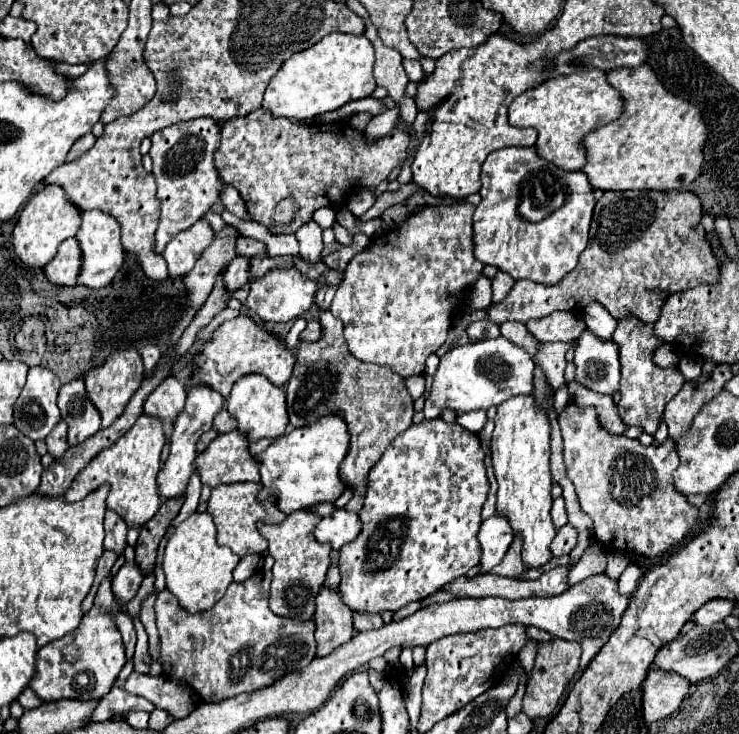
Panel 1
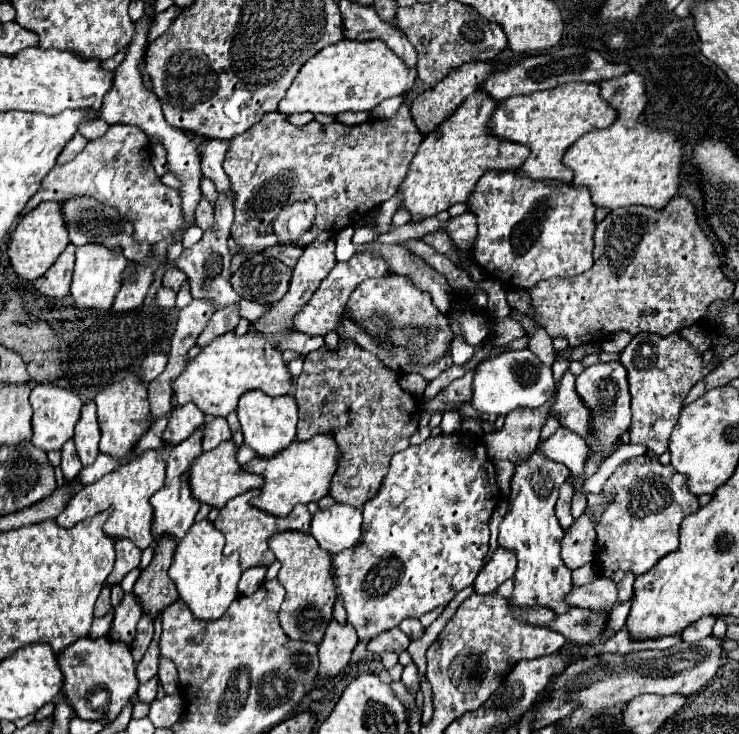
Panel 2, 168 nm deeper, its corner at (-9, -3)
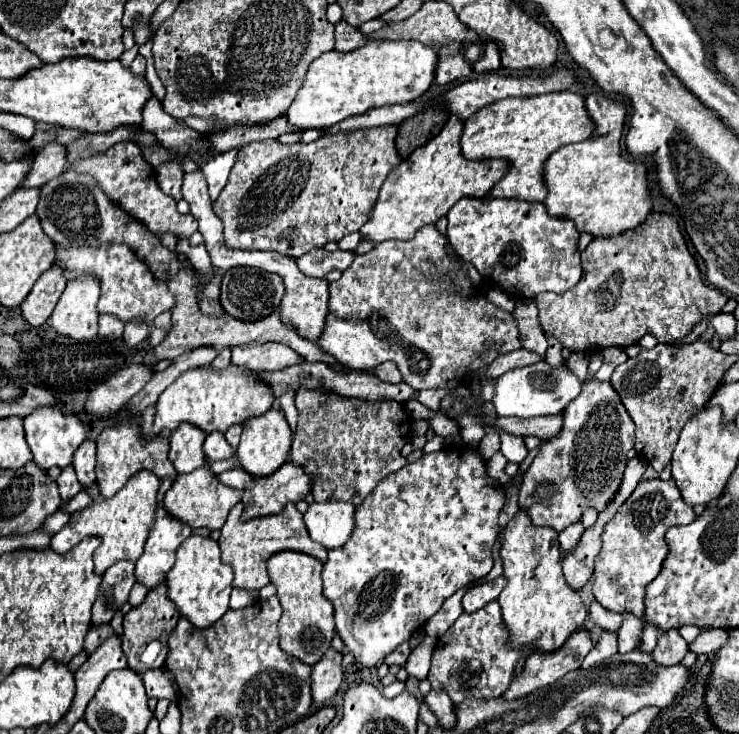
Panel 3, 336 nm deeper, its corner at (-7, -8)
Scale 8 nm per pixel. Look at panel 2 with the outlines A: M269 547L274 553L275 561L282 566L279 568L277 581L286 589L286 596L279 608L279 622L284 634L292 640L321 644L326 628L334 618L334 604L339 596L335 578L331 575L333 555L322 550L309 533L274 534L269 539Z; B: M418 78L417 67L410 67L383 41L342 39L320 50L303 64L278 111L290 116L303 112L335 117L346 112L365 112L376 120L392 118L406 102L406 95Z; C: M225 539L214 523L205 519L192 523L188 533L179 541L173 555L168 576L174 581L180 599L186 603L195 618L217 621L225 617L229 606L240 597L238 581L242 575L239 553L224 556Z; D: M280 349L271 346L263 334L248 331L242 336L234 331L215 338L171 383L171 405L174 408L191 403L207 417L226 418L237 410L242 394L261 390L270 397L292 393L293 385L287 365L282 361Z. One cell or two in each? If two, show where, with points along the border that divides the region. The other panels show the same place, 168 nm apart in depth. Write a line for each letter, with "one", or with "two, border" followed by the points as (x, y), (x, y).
A: one
B: two, border (404, 96), (393, 95), (387, 97), (370, 114)
C: one
D: one

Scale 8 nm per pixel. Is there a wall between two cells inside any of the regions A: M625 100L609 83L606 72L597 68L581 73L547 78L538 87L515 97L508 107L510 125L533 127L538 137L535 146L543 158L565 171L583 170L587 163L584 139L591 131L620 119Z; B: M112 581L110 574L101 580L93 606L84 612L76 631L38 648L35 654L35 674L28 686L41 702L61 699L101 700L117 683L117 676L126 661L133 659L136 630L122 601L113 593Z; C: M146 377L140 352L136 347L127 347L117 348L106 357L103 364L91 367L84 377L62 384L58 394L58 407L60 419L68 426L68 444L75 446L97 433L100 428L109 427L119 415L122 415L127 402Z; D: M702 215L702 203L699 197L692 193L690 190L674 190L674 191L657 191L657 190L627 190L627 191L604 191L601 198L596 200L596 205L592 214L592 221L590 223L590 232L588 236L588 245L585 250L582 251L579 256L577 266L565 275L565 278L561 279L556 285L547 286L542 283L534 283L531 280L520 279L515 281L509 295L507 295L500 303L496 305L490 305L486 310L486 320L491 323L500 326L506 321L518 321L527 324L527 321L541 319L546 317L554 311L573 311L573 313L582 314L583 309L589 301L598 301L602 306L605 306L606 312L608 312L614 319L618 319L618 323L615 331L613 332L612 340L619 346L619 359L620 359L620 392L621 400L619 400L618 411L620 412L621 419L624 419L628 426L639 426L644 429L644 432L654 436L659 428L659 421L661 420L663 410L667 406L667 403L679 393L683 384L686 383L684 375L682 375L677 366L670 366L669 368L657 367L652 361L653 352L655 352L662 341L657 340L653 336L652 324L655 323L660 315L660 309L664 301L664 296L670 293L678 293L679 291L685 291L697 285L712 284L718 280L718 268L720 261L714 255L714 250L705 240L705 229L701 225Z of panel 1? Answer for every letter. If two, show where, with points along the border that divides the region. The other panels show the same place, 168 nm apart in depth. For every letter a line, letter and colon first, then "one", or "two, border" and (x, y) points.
A: one
B: two, border (125, 611), (119, 612), (114, 617), (114, 622), (120, 632), (127, 660)
C: two, border (83, 377), (86, 393), (100, 415), (101, 427)
D: two, border (618, 320), (626, 315), (634, 315), (644, 322), (651, 324)

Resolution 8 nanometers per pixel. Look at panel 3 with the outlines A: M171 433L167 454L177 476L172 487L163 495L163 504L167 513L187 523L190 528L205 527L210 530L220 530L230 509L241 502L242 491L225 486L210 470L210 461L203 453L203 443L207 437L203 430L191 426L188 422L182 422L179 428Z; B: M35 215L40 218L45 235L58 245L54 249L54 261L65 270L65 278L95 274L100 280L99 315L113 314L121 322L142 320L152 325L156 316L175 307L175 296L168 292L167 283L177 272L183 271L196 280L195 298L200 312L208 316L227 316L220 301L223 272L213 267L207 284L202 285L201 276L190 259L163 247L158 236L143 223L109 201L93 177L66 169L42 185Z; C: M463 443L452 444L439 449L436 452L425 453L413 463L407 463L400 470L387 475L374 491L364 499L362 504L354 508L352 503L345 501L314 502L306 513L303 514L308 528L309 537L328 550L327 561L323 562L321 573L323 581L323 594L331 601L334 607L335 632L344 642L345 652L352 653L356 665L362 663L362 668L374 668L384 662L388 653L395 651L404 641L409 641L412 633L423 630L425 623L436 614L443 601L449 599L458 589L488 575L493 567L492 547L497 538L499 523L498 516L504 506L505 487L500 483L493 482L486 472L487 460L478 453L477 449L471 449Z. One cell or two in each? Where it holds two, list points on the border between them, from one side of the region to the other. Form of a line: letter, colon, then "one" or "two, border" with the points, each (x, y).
A: two, border (205, 458), (202, 464), (195, 469), (187, 473), (177, 474)
B: two, border (58, 245), (96, 247), (109, 243), (125, 244), (146, 264), (157, 281), (166, 283)
C: two, border (356, 508), (353, 531), (341, 546), (331, 548), (328, 551)

